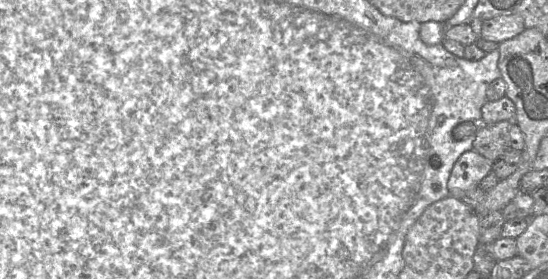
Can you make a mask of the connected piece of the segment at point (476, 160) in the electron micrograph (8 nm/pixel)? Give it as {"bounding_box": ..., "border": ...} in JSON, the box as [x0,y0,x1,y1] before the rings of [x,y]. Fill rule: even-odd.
{"bounding_box":[447,150,492,193],"border":[[[475,150],[463,153],[451,170],[447,183],[449,193],[478,187],[479,182],[492,171],[492,162]]]}

